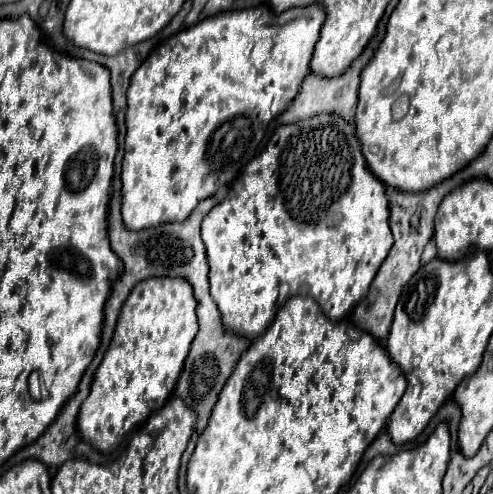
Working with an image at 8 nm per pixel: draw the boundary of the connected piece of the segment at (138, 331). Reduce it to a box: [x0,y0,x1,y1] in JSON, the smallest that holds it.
[78,277,198,453]

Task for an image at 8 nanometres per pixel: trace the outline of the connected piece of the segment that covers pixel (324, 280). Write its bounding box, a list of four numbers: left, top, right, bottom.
[202,113,394,337]

